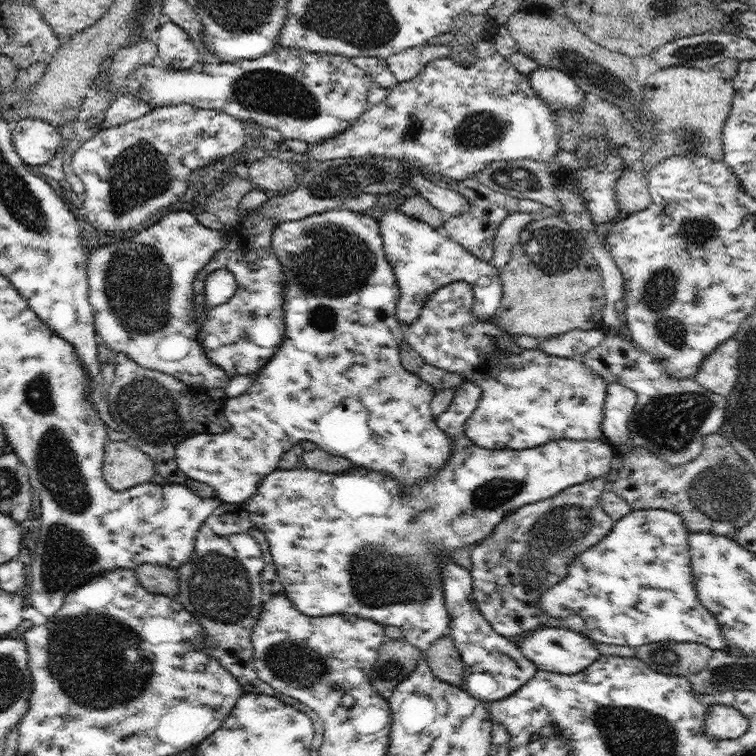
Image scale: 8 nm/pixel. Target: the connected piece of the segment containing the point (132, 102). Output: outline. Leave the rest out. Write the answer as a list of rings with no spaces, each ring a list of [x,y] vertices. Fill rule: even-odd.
[[[128,93],[120,94],[105,112],[101,129],[118,126],[127,123],[129,120],[136,120],[152,111],[153,106],[145,103],[142,99],[138,100],[134,95]]]

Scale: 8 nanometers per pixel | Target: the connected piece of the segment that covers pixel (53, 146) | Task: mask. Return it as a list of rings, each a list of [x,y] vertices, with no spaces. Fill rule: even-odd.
[[[25,117],[12,123],[12,142],[20,158],[29,166],[48,164],[54,154],[61,153],[62,136],[57,125],[50,124],[40,118]]]

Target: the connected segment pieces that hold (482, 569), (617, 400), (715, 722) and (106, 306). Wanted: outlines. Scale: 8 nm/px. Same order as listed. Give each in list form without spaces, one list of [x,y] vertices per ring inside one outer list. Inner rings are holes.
[[[606,474],[575,484],[557,496],[525,504],[509,514],[491,535],[471,552],[473,597],[478,610],[494,629],[512,642],[542,627],[558,626],[580,633],[585,622],[578,615],[551,618],[539,605],[539,598],[568,574],[569,564],[587,548],[598,544],[612,530],[613,521],[600,506]]]
[[[621,382],[608,384],[601,429],[604,441],[613,448],[629,443],[629,418],[635,409],[637,394]]]
[[[714,704],[708,711],[704,731],[718,740],[738,739],[748,731],[749,720],[736,708]]]
[[[178,209],[132,238],[122,238],[96,248],[88,254],[88,299],[94,311],[95,331],[100,341],[116,353],[126,353],[138,367],[163,372],[181,380],[189,387],[223,388],[227,384],[223,368],[204,356],[204,347],[197,337],[201,312],[192,299],[194,280],[210,260],[228,244],[225,230],[210,230],[198,222],[196,215]]]

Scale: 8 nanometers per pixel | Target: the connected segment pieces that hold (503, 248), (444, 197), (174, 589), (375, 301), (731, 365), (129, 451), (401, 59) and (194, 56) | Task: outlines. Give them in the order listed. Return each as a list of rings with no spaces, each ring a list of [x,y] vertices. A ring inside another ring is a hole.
[[[524,211],[511,212],[500,224],[494,240],[494,255],[489,264],[502,270],[510,261],[512,248],[518,243],[520,233],[530,224],[533,216]]]
[[[414,173],[407,182],[417,194],[426,197],[426,200],[440,210],[443,220],[456,213],[465,213],[469,209],[468,199],[463,194],[437,186],[426,179],[422,173]]]
[[[144,562],[135,568],[138,582],[152,594],[176,598],[179,593],[179,573],[176,568]]]
[[[341,207],[313,214],[302,220],[280,223],[279,228],[272,234],[272,249],[274,249],[274,253],[276,253],[276,257],[278,257],[278,261],[282,265],[281,269],[286,279],[283,302],[285,324],[283,343],[276,350],[275,356],[272,356],[272,360],[268,360],[268,364],[262,367],[257,372],[257,375],[254,376],[255,381],[244,396],[226,398],[226,402],[222,407],[226,410],[228,422],[232,426],[226,434],[216,434],[216,436],[198,434],[198,436],[192,436],[192,438],[188,438],[188,440],[184,440],[184,442],[180,442],[176,446],[176,460],[178,460],[180,470],[188,478],[194,478],[198,482],[206,483],[213,490],[215,499],[220,500],[222,503],[245,504],[256,494],[260,483],[271,472],[279,468],[280,457],[291,449],[297,449],[302,440],[310,440],[310,442],[314,442],[318,448],[326,452],[348,458],[354,465],[387,472],[387,475],[396,480],[403,488],[409,488],[416,480],[427,480],[429,476],[433,476],[439,468],[442,468],[449,456],[451,456],[453,440],[436,426],[435,416],[431,411],[431,400],[435,390],[430,384],[424,382],[418,374],[408,371],[401,364],[400,343],[405,341],[406,327],[401,325],[396,312],[400,299],[400,288],[398,288],[395,272],[392,266],[388,264],[388,260],[386,260],[379,226],[378,217],[369,216],[367,211],[354,212]],[[346,400],[358,400],[358,402],[366,406],[368,416],[362,418],[360,424],[356,420],[358,418],[356,416],[356,408],[348,408],[348,412],[352,412],[352,414],[344,414],[346,412],[346,408],[344,408]]]
[[[734,337],[725,340],[704,358],[700,370],[693,378],[702,387],[728,397],[738,380],[740,345]]]
[[[108,440],[104,448],[103,477],[112,490],[120,492],[158,478],[154,476],[154,462],[142,448],[128,441],[112,440]]]
[[[427,43],[426,45],[409,48],[404,52],[397,52],[388,56],[386,60],[392,74],[400,83],[418,76],[418,73],[431,60],[448,57],[450,54],[451,50],[448,45],[429,45]]]
[[[168,21],[156,30],[157,62],[166,67],[188,69],[198,60],[198,49],[190,35]]]

